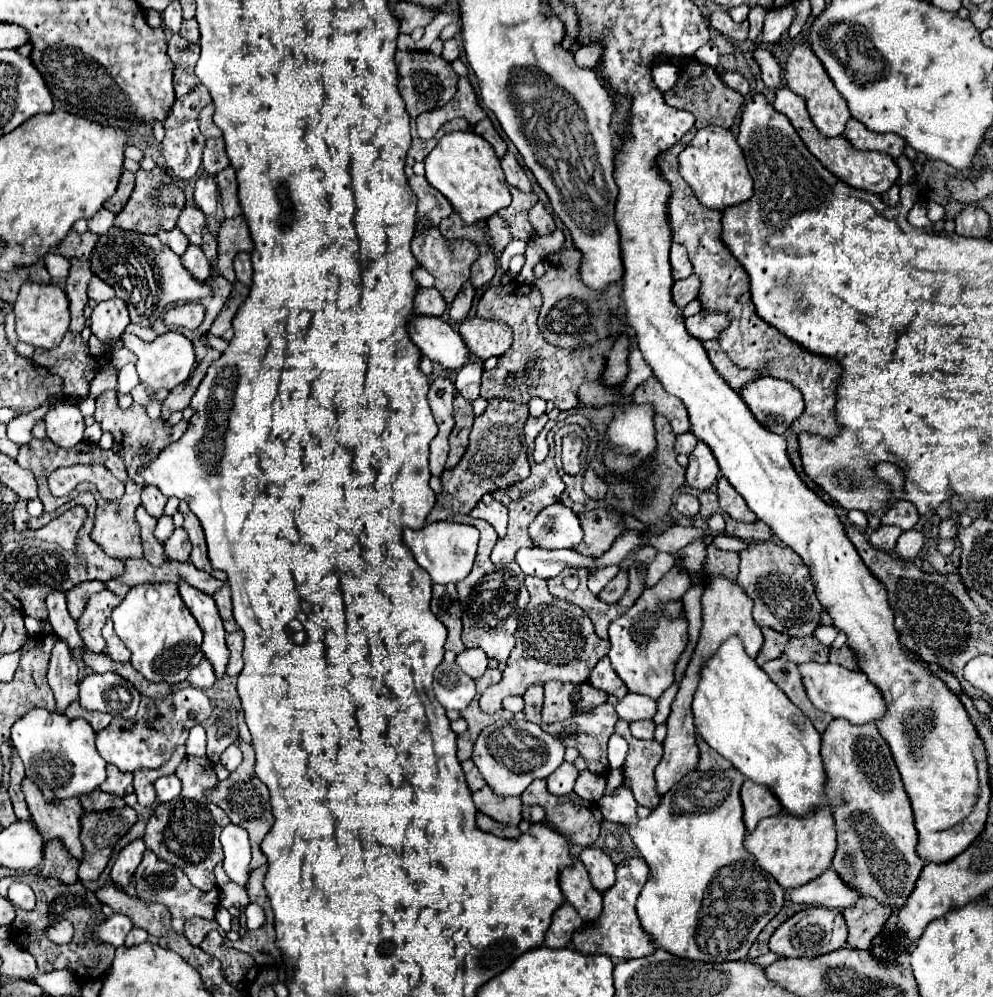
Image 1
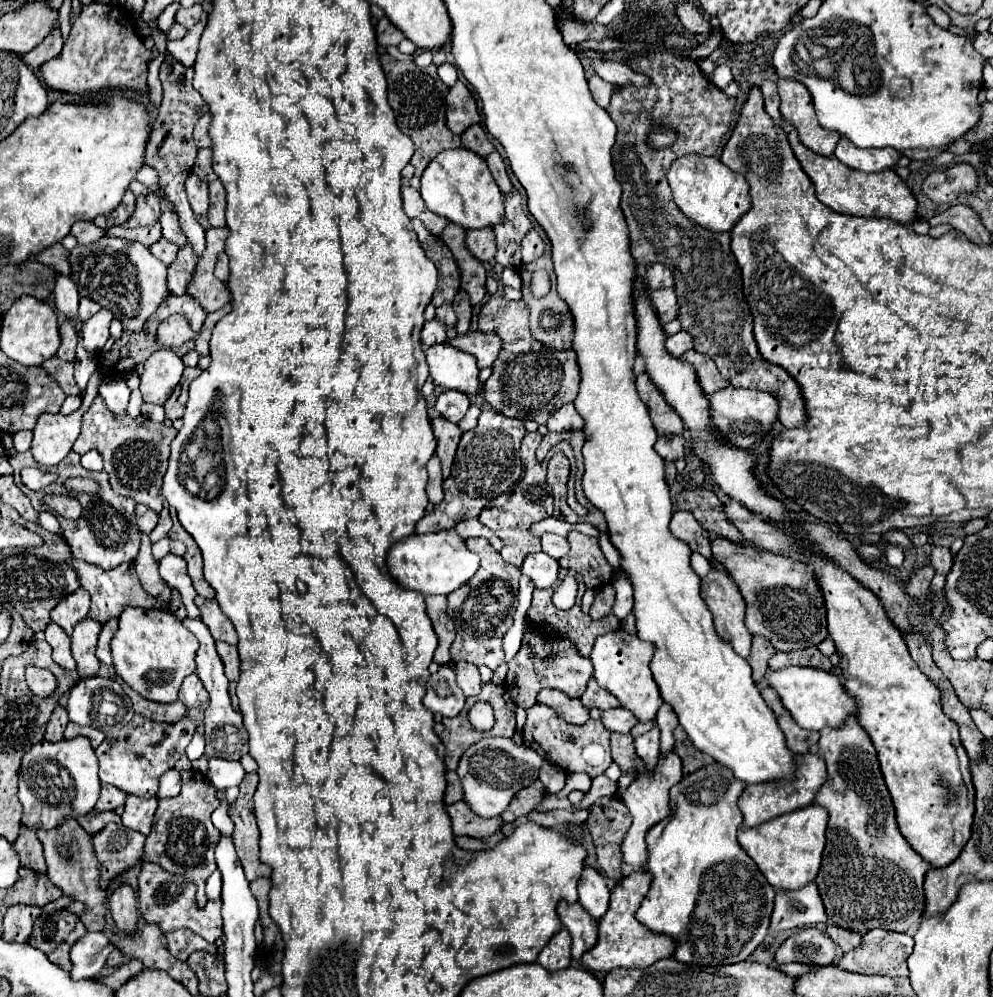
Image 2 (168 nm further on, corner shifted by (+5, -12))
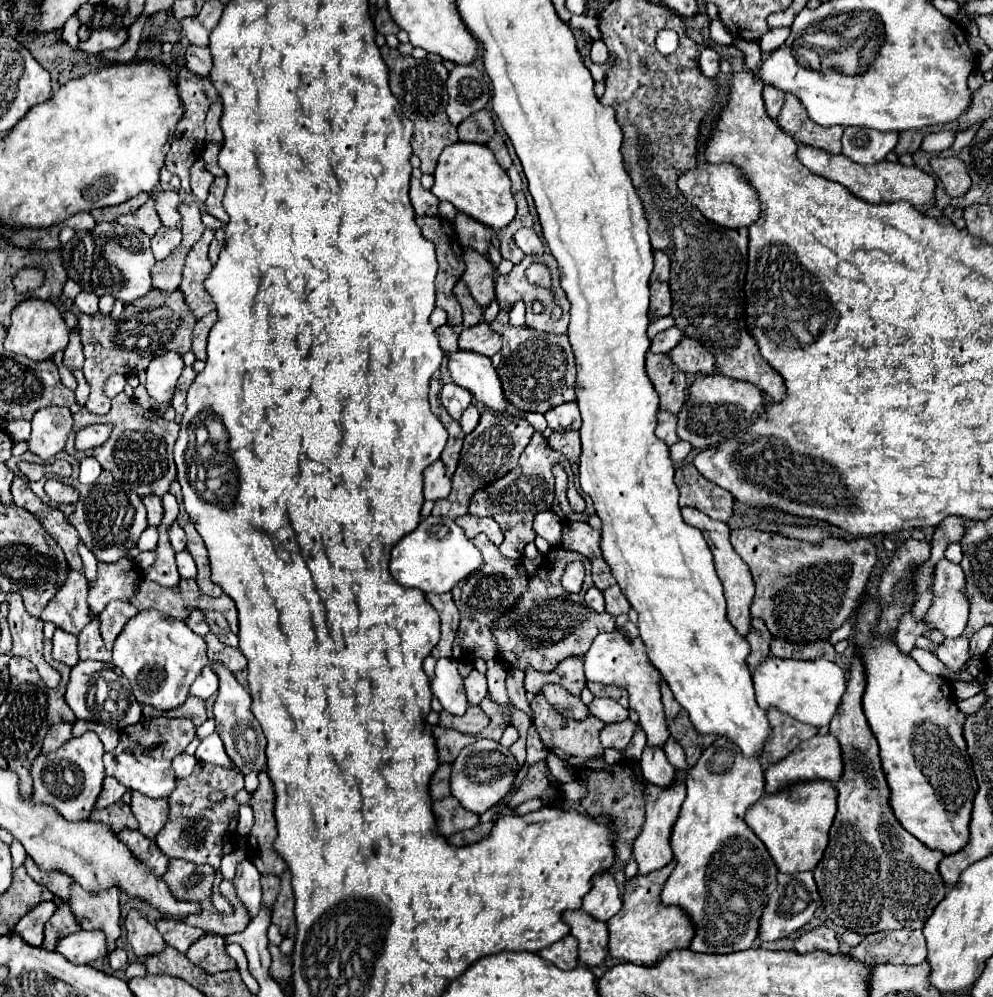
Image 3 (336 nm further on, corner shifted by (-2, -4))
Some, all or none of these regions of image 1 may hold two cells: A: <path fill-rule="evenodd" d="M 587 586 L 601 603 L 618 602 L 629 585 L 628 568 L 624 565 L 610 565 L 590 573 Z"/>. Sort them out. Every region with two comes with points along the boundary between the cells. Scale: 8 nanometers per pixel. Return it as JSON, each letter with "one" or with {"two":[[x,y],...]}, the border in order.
{"A":{"two":[[621,566],[617,573],[596,594]]}}

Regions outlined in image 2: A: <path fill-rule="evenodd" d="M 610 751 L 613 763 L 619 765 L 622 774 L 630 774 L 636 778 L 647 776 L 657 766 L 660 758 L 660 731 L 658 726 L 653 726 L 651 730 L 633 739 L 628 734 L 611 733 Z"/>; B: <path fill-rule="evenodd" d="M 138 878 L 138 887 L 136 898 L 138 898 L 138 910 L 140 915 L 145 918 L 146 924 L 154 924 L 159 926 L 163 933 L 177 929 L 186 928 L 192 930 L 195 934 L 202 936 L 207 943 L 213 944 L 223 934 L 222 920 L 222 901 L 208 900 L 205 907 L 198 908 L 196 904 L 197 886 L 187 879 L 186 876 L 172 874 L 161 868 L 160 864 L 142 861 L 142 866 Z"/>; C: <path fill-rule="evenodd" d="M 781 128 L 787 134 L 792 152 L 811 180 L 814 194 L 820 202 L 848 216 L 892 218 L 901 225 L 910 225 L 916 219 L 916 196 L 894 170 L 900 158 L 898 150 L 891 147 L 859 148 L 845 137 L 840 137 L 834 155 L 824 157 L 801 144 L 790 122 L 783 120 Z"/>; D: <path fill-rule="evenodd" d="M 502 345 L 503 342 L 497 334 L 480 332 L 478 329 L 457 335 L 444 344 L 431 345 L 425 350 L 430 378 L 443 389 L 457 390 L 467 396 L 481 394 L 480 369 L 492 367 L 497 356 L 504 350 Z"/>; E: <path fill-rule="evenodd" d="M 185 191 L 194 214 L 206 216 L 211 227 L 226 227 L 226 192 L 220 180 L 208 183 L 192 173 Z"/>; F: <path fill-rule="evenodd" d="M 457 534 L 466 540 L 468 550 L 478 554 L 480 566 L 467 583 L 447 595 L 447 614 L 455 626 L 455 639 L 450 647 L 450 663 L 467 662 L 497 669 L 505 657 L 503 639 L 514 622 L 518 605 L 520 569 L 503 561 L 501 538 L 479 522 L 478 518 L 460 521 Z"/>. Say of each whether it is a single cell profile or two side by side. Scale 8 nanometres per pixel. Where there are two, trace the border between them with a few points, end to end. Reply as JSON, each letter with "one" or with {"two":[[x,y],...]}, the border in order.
{"A":{"two":[[634,739],[634,750],[647,773]]},"B":"one","C":{"two":[[834,154],[853,169],[865,172],[874,172],[888,168],[893,169]]},"D":{"two":[[448,342],[450,345],[469,353],[480,368]]},"E":{"two":[[208,183],[208,209],[206,215]]},"F":{"two":[[466,541],[470,537],[483,537],[494,549],[499,551]]}}

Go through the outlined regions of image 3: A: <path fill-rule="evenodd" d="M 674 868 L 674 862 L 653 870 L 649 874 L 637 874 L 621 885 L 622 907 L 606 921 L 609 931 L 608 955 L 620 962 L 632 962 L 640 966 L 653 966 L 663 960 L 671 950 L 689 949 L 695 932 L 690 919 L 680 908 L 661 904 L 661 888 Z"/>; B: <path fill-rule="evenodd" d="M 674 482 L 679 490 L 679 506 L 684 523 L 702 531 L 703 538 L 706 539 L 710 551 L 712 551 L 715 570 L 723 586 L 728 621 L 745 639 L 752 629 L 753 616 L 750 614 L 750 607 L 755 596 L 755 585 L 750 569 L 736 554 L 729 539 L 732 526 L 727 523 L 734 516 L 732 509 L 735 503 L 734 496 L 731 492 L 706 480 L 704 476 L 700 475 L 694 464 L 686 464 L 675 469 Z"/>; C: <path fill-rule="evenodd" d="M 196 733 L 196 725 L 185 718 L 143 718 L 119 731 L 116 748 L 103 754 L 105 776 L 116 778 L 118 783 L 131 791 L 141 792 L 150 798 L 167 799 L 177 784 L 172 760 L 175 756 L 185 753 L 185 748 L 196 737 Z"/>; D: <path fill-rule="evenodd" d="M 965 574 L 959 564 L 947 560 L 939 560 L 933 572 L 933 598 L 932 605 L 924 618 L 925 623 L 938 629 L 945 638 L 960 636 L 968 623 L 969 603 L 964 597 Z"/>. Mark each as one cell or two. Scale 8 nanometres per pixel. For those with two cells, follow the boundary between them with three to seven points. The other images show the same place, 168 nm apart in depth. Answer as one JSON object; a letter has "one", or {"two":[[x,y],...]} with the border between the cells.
{"A":"one","B":{"two":[[681,507],[684,505],[693,506],[713,519],[726,523]]},"C":"one","D":"one"}

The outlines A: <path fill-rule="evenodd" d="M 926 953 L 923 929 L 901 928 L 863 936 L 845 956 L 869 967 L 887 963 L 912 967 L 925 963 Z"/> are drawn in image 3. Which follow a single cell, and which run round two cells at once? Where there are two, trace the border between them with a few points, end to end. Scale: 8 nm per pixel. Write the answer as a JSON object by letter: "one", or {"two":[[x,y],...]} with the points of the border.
{"A":"one"}

